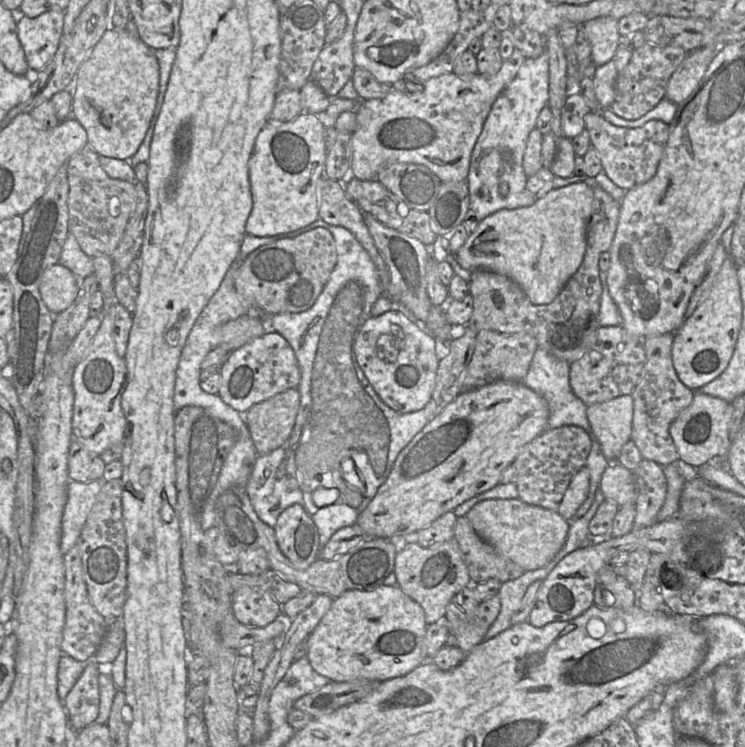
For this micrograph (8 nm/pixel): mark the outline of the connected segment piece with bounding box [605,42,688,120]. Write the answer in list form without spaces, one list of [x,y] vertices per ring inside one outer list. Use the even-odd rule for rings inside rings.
[[[648,42],[632,50],[629,63],[617,74],[613,102],[605,109],[610,109],[626,120],[642,117],[665,98],[670,77],[687,55],[688,53],[679,46],[657,46]]]

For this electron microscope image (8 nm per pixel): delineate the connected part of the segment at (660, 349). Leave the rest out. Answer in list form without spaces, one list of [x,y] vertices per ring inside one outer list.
[[[675,334],[650,335],[644,339],[646,362],[641,378],[631,393],[634,399],[631,440],[645,460],[660,466],[669,465],[679,459],[670,434],[670,426],[678,414],[689,406],[695,391],[686,387],[678,378],[672,361],[672,346]]]

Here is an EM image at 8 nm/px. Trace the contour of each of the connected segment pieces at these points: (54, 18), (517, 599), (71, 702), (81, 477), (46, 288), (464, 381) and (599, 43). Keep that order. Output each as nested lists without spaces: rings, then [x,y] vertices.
[[[50,10],[17,22],[17,33],[31,70],[40,71],[54,57],[64,34],[64,11]]]
[[[539,568],[525,571],[519,578],[501,584],[497,593],[501,601],[501,608],[497,618],[487,630],[484,640],[493,638],[511,626],[511,617],[519,607],[529,585],[537,580],[543,582],[549,574]]]
[[[94,660],[87,662],[78,680],[63,700],[70,726],[80,731],[96,722],[99,714],[99,669]]]
[[[72,443],[68,455],[70,481],[89,482],[102,480],[106,464],[100,455],[93,454]]]
[[[61,264],[52,265],[44,271],[39,290],[44,303],[53,314],[64,311],[73,303],[78,294],[79,281]]]
[[[493,330],[477,332],[471,361],[461,376],[460,393],[482,387],[497,380],[522,382],[537,348],[537,340],[527,333],[501,334]]]
[[[609,16],[598,17],[583,23],[591,43],[591,53],[597,66],[612,60],[619,44],[618,20]]]

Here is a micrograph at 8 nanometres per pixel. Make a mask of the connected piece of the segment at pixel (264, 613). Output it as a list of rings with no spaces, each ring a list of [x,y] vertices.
[[[243,588],[231,593],[232,614],[247,627],[264,627],[282,614],[282,605],[269,593]]]

